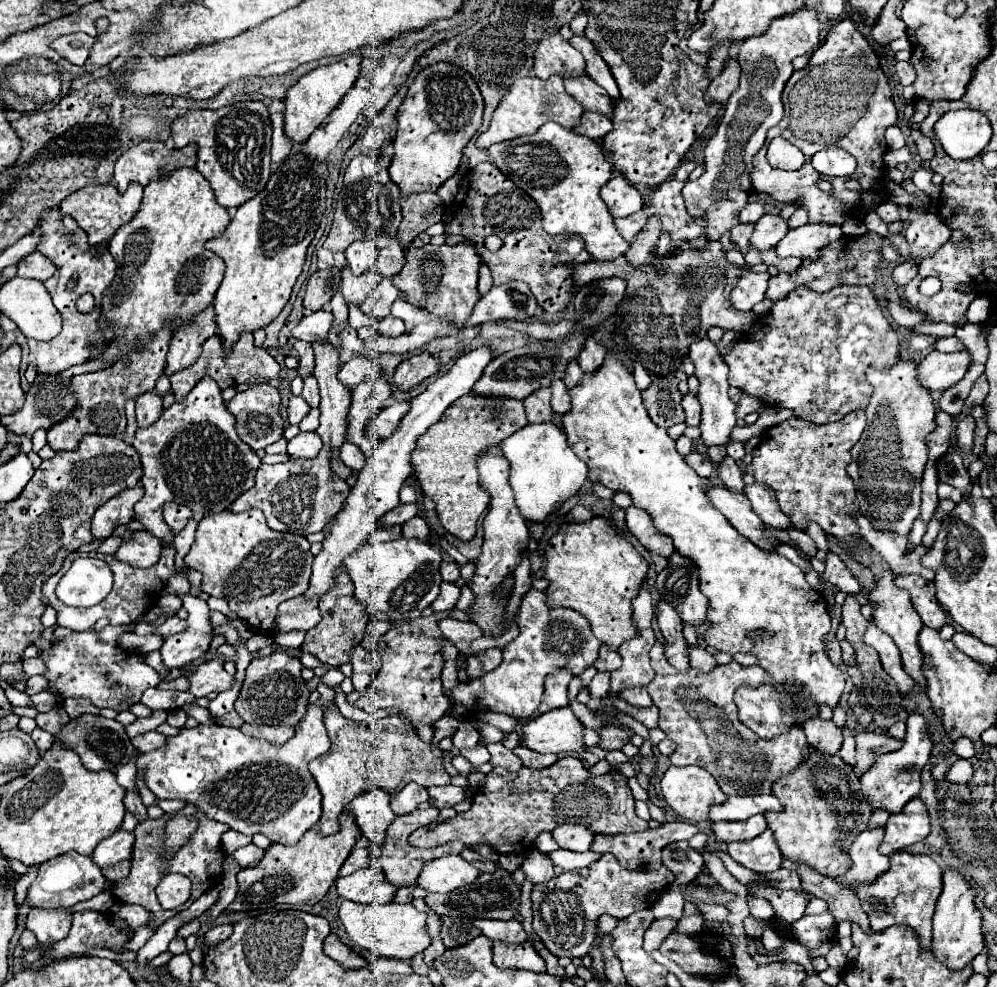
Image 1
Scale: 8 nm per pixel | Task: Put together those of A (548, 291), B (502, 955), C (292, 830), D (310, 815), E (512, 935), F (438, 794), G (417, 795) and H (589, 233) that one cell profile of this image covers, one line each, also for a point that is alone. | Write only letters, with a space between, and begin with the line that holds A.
A
B
C D
E
F
G
H

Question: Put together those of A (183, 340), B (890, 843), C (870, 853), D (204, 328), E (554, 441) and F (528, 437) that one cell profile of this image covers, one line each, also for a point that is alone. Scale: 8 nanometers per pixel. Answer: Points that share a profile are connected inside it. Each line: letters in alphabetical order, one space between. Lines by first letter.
A D
B
C
E F

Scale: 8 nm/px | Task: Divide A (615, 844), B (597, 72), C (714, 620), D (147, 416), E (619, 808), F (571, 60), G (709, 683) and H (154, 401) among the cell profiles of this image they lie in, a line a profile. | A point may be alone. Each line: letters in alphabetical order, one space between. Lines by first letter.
A
B
C
D H
E
F
G

